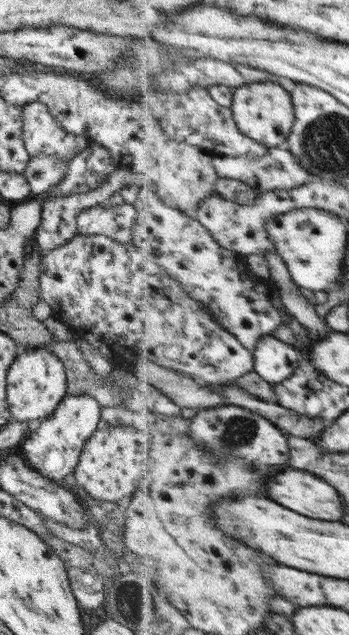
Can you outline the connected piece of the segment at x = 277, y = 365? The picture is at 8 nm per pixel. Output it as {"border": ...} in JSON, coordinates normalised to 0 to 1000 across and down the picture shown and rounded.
{"border":[[[779,528],[748,531],[725,553],[734,561],[731,584],[785,608],[822,598],[874,564],[874,554]]]}

